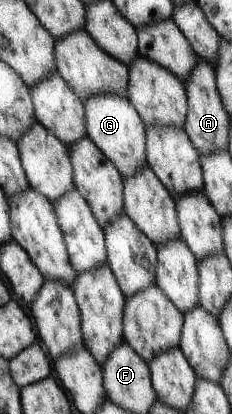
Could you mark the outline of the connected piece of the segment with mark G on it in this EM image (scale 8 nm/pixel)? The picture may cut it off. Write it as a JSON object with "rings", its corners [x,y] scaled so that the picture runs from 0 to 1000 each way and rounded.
{"rings":[[[422,227],[358,246],[371,266],[375,326],[491,394],[534,430],[582,425],[634,394],[634,302],[552,237]]]}

